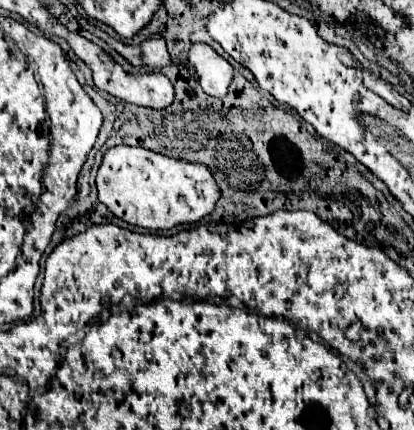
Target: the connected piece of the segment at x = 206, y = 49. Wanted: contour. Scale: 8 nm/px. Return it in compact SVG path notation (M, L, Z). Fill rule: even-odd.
M192 44L186 58L188 74L196 76L198 84L208 96L222 98L234 78L234 68L208 44Z

